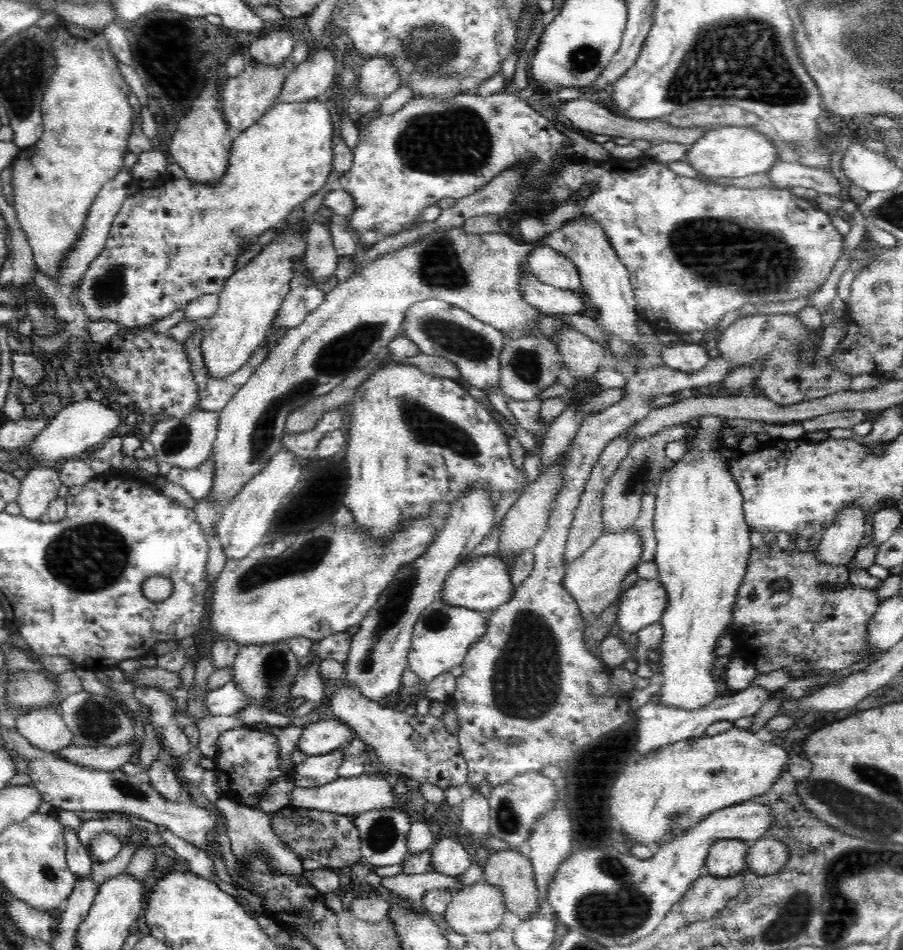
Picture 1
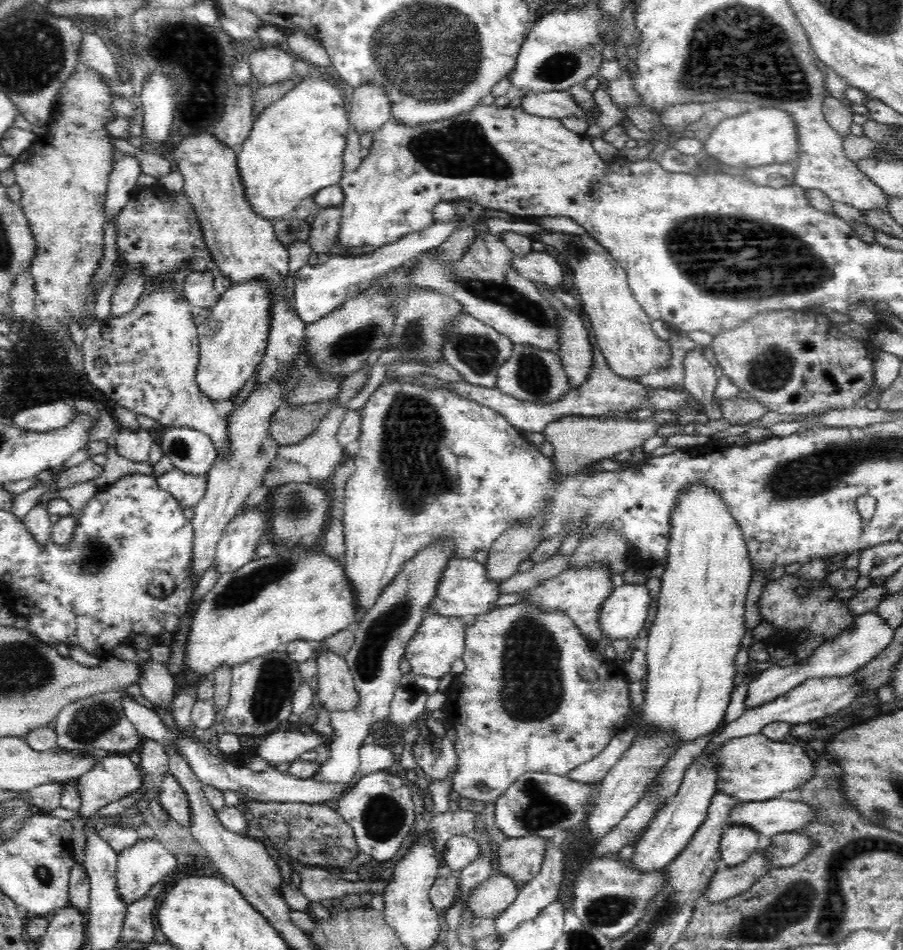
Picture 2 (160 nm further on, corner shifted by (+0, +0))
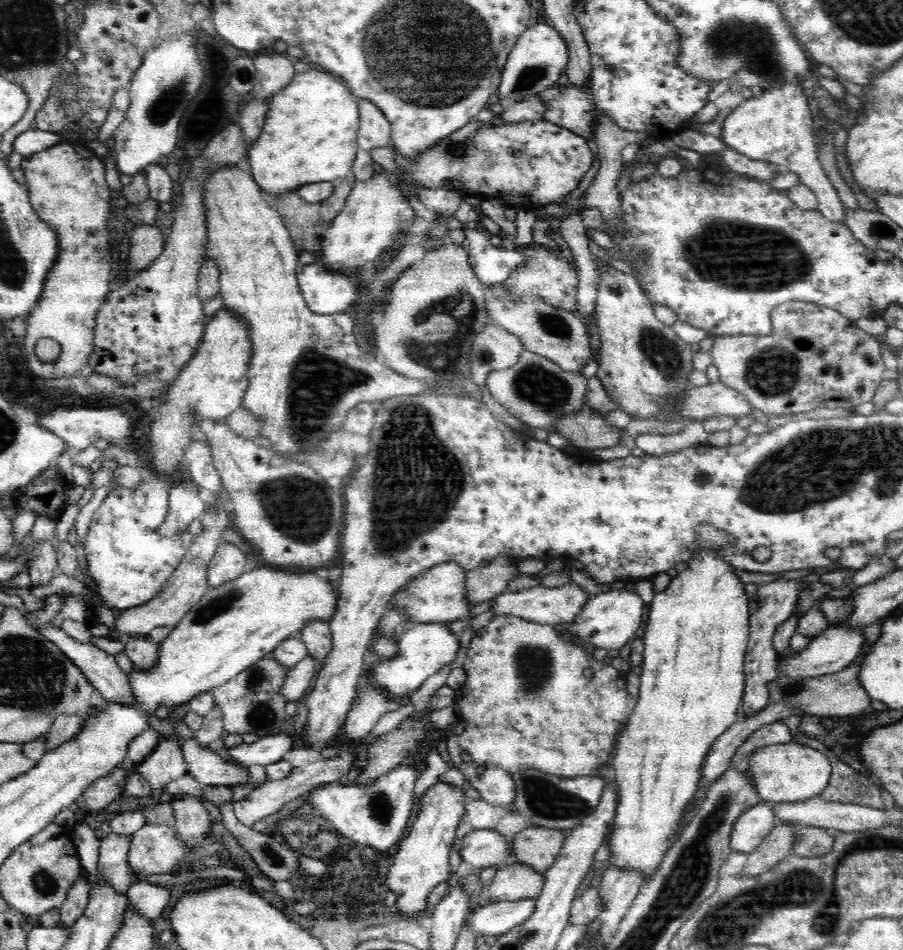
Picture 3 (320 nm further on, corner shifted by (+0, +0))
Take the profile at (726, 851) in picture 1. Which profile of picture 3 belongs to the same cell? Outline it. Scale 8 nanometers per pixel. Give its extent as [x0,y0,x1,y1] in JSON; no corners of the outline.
[729,801,778,853]

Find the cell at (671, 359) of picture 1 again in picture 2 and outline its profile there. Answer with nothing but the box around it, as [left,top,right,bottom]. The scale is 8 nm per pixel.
[684,350,723,420]

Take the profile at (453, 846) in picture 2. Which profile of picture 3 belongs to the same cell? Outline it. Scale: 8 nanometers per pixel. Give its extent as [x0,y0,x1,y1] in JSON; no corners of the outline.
[461,829,512,870]

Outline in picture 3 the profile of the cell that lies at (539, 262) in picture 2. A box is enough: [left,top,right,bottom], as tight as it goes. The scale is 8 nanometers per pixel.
[465,220,528,285]

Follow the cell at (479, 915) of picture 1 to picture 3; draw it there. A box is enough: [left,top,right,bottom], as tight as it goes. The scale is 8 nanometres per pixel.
[489,861,545,901]

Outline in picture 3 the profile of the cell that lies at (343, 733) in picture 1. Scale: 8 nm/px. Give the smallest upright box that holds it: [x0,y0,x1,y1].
[230,732,292,768]

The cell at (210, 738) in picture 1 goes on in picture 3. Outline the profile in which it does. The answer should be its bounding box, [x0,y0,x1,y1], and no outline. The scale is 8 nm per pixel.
[212,656,290,738]

